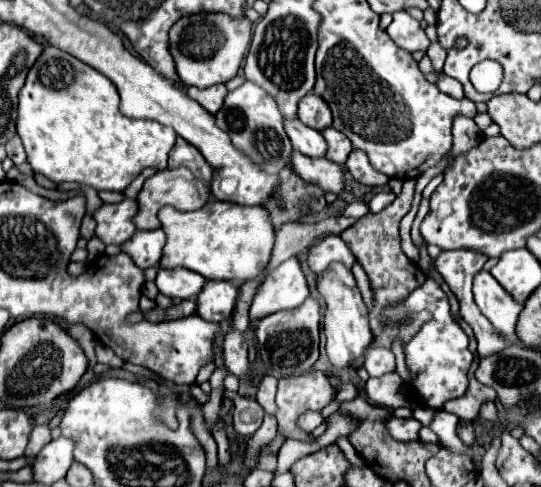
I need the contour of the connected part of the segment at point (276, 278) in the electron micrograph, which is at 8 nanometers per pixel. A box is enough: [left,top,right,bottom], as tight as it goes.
[250,257,310,319]

